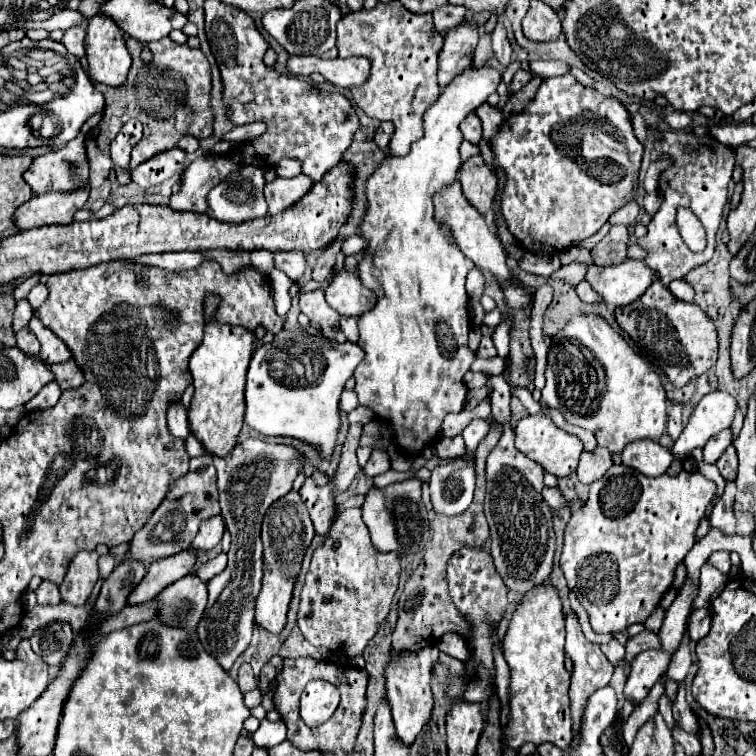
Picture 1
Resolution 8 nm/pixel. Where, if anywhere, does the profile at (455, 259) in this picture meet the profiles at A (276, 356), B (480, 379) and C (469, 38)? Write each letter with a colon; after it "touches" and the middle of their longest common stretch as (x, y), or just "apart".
A: touches (362, 360)
B: touches (463, 380)
C: touches (456, 76)

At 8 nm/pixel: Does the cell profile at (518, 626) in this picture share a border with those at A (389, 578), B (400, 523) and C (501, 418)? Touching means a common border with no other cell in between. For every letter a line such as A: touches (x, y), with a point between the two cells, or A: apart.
A: apart
B: apart
C: touches (531, 589)

